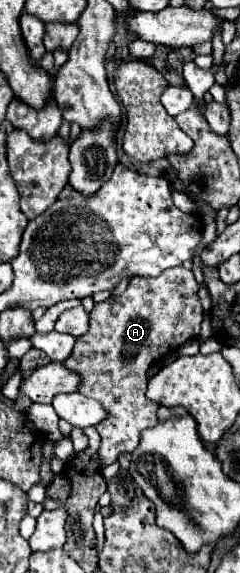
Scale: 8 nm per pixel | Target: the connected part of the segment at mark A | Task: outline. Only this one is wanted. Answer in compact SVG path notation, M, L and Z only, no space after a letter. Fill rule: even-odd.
M175 266L157 278L131 278L123 294L93 306L89 332L75 340L73 352L63 364L83 376L79 392L95 398L109 410L109 422L97 426L101 436L97 452L101 468L113 464L121 452L133 452L139 434L157 424L159 404L145 396L145 376L153 362L197 338L203 320L197 290L199 284L193 272L185 266Z

